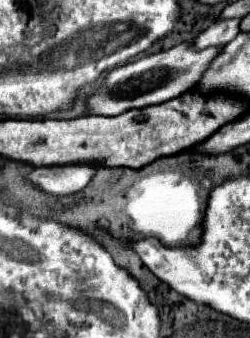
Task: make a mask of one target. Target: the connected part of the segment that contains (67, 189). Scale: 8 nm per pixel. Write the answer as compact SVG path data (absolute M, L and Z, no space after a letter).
M70 163L70 165L50 165L36 167L28 179L46 193L70 195L84 189L96 175L96 163Z

